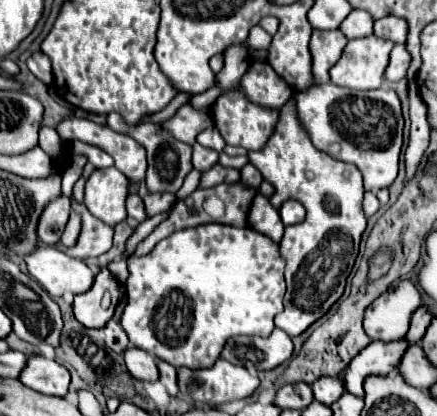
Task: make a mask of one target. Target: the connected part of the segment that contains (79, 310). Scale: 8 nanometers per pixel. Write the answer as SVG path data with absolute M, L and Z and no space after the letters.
M101 267L89 291L75 295L73 311L79 323L87 327L103 327L123 299L123 287L107 267Z

